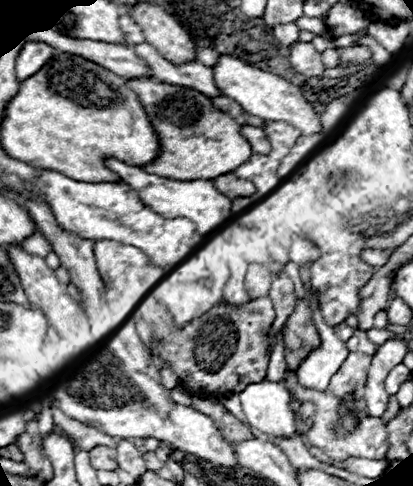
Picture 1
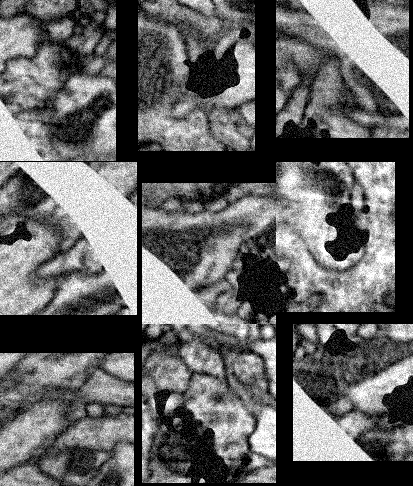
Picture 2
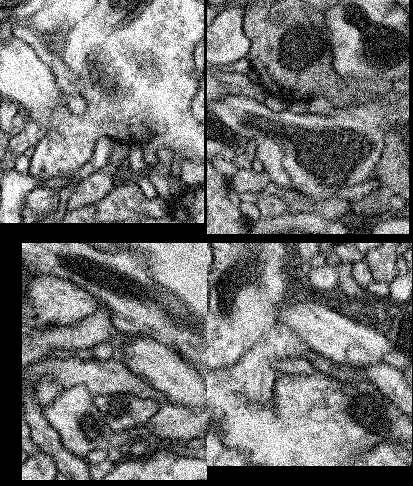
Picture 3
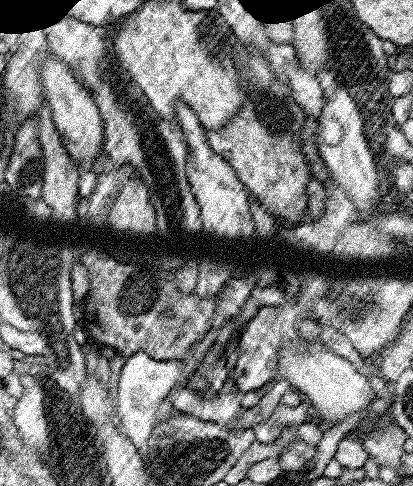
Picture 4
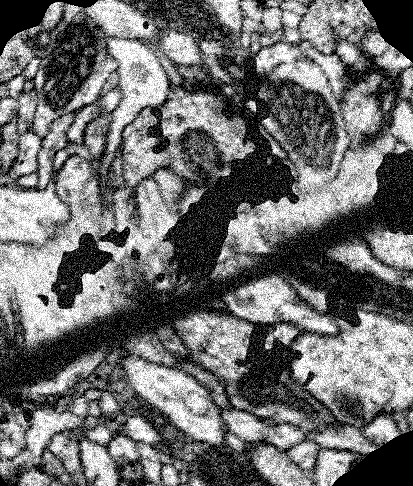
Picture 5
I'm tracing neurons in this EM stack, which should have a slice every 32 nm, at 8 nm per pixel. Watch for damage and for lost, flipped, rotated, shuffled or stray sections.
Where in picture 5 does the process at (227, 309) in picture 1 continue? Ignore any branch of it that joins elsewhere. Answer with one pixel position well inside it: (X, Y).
(196, 135)

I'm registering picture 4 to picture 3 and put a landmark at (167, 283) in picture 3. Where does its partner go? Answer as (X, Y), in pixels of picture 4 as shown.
(156, 108)

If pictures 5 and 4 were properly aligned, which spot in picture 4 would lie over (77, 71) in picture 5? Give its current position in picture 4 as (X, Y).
(185, 452)

